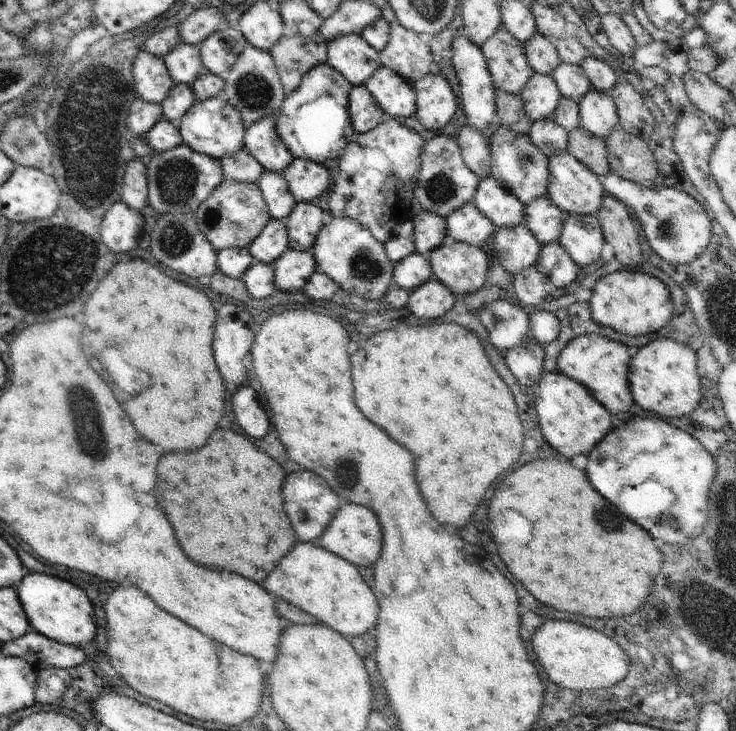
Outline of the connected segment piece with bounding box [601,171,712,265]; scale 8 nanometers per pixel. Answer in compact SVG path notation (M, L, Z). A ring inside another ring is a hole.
M609 171L602 178L604 192L614 198L622 200L641 221L648 244L652 250L666 262L673 264L688 264L695 258L702 256L706 246L710 244L711 220L708 218L707 208L678 188L646 187L638 182L624 180L618 174Z

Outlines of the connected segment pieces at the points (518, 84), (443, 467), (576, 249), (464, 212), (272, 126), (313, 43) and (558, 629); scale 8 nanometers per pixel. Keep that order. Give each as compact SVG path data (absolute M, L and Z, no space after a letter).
M501 26L481 46L488 70L497 90L519 96L535 73L528 62L522 42Z
M401 324L372 336L350 358L356 406L368 420L414 454L416 482L430 514L434 514L438 522L456 528L466 526L486 488L520 458L523 448L523 424L514 404L515 398L504 380L494 372L484 352L480 338L460 324Z
M567 214L559 242L580 268L590 266L598 261L602 252L603 227L595 214Z
M473 202L454 210L446 222L447 236L451 236L456 242L466 242L478 248L482 248L488 238L498 230Z
M277 113L270 114L245 129L244 146L265 171L280 172L292 162L294 156L276 130Z
M318 32L310 38L286 33L269 50L282 82L284 96L298 90L302 76L311 68L326 63L327 42Z
M548 620L536 628L532 636L532 652L544 671L556 684L572 690L602 690L618 684L628 674L628 660L622 648L606 634L577 622Z

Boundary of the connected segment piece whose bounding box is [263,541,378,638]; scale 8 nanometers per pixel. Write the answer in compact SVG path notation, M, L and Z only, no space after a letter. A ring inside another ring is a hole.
M311 541L297 542L263 583L275 597L311 614L345 638L360 636L376 626L378 599L362 580L357 567Z

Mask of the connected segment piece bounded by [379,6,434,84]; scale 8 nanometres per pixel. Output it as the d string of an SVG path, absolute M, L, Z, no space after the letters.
M390 7L382 8L381 16L390 25L390 38L386 48L379 52L381 64L414 84L434 70L430 46L418 34L400 24Z

